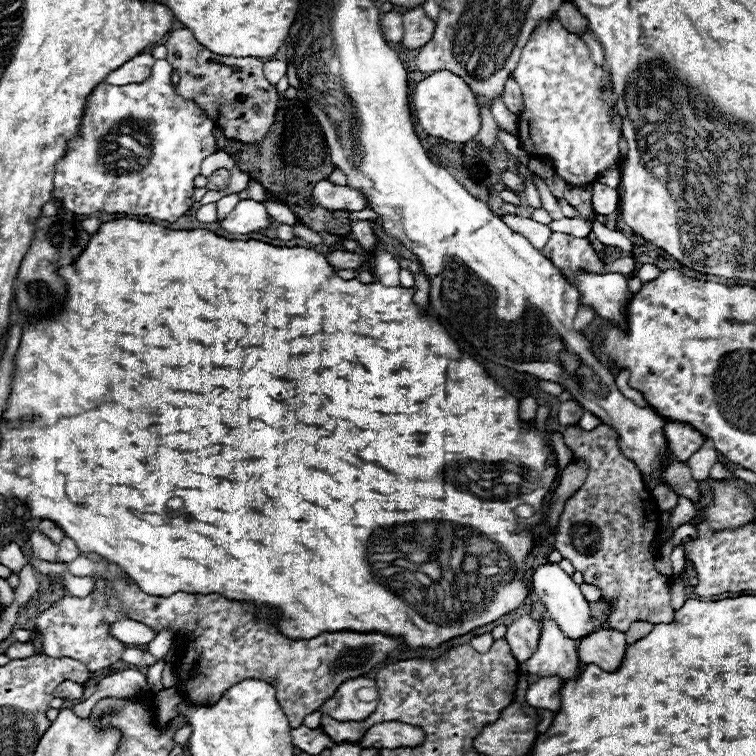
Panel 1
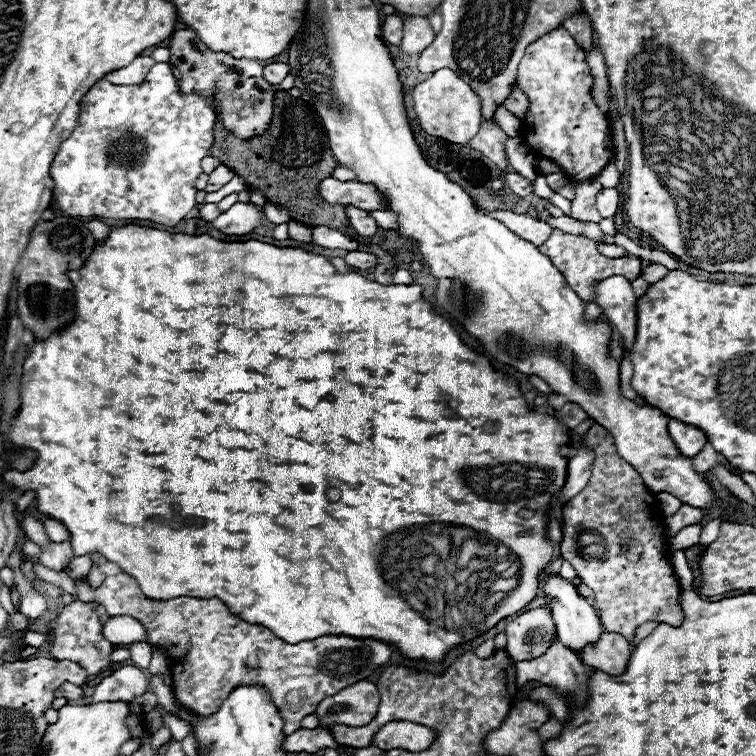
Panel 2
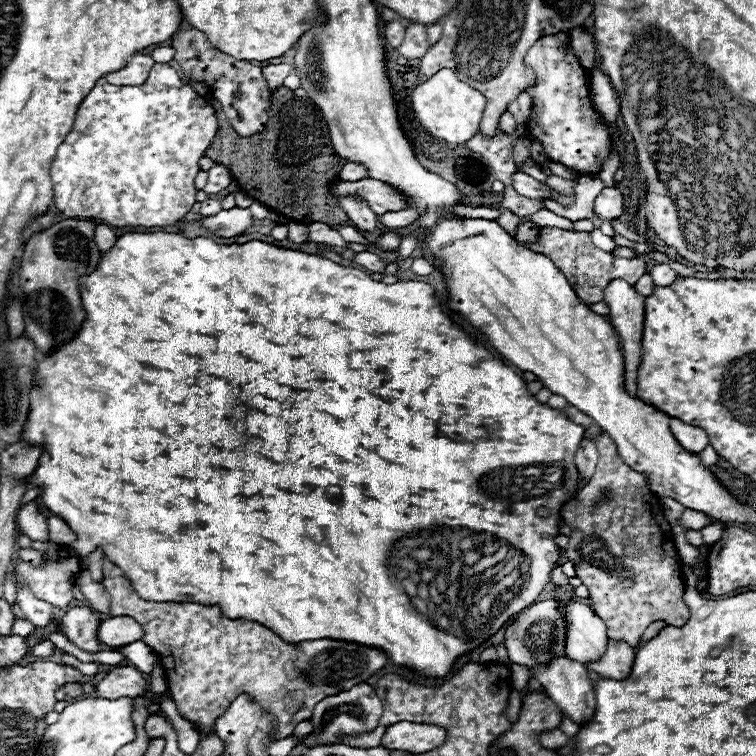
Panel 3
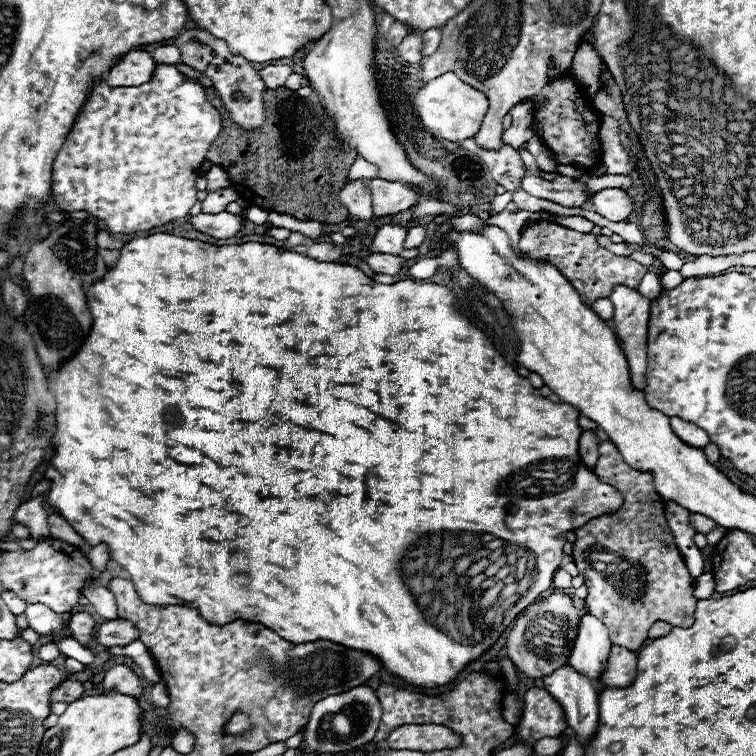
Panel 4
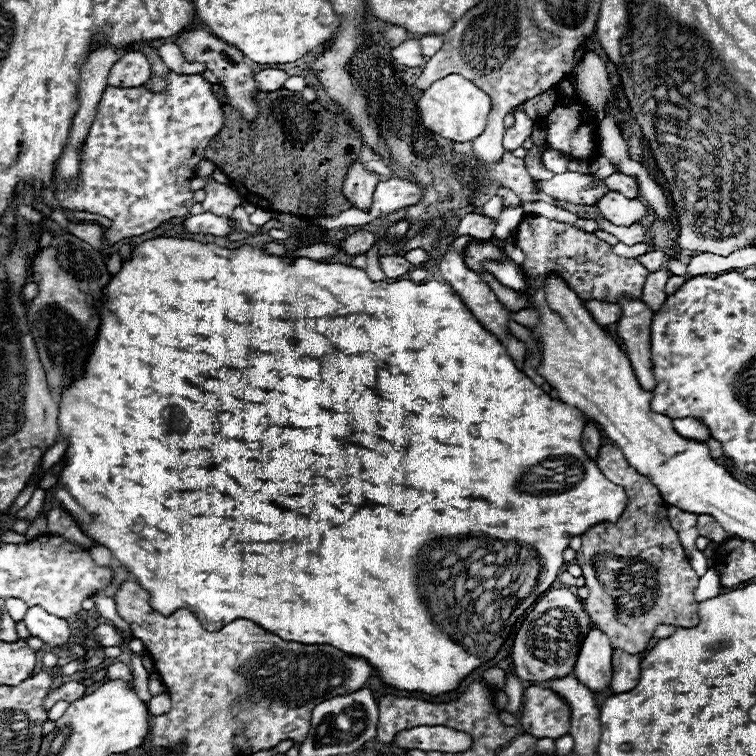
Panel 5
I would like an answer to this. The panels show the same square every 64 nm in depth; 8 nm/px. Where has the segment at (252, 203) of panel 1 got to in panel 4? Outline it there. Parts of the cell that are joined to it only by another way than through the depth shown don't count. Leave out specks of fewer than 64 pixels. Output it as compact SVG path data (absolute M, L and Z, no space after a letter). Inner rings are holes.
M246 210L242 214L232 214L232 212L218 212L218 214L198 214L190 220L190 224L214 238L232 238L238 234L244 224L246 224Z

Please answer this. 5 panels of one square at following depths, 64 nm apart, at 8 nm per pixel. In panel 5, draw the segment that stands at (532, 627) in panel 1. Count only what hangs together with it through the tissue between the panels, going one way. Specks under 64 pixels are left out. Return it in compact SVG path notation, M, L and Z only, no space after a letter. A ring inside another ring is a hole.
M568 588L550 590L532 608L522 616L514 640L512 640L512 662L516 666L516 674L520 680L544 682L550 678L560 678L570 674L576 664L576 654L580 650L580 642L588 632L590 616L584 610L580 598Z

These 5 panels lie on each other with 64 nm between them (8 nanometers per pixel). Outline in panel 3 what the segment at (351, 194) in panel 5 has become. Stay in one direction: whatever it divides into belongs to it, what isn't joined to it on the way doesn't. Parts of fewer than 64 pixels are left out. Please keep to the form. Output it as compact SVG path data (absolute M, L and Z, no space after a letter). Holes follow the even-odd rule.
M340 198L342 210L348 214L350 222L358 232L372 232L376 228L376 214L356 198Z

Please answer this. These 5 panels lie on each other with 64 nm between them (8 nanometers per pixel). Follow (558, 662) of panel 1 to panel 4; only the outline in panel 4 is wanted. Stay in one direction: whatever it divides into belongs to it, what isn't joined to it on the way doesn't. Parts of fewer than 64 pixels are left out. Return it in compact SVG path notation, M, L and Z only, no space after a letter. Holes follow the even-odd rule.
M570 664L542 678L544 690L562 706L566 722L578 734L580 742L596 732L598 696L590 678L576 672Z

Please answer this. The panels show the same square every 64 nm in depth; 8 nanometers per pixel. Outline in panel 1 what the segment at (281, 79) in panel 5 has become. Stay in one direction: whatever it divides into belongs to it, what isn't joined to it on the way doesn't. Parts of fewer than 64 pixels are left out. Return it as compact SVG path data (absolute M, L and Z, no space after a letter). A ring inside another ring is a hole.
M268 60L264 62L264 76L272 82L272 84L278 84L278 80L282 76L286 76L286 60Z

